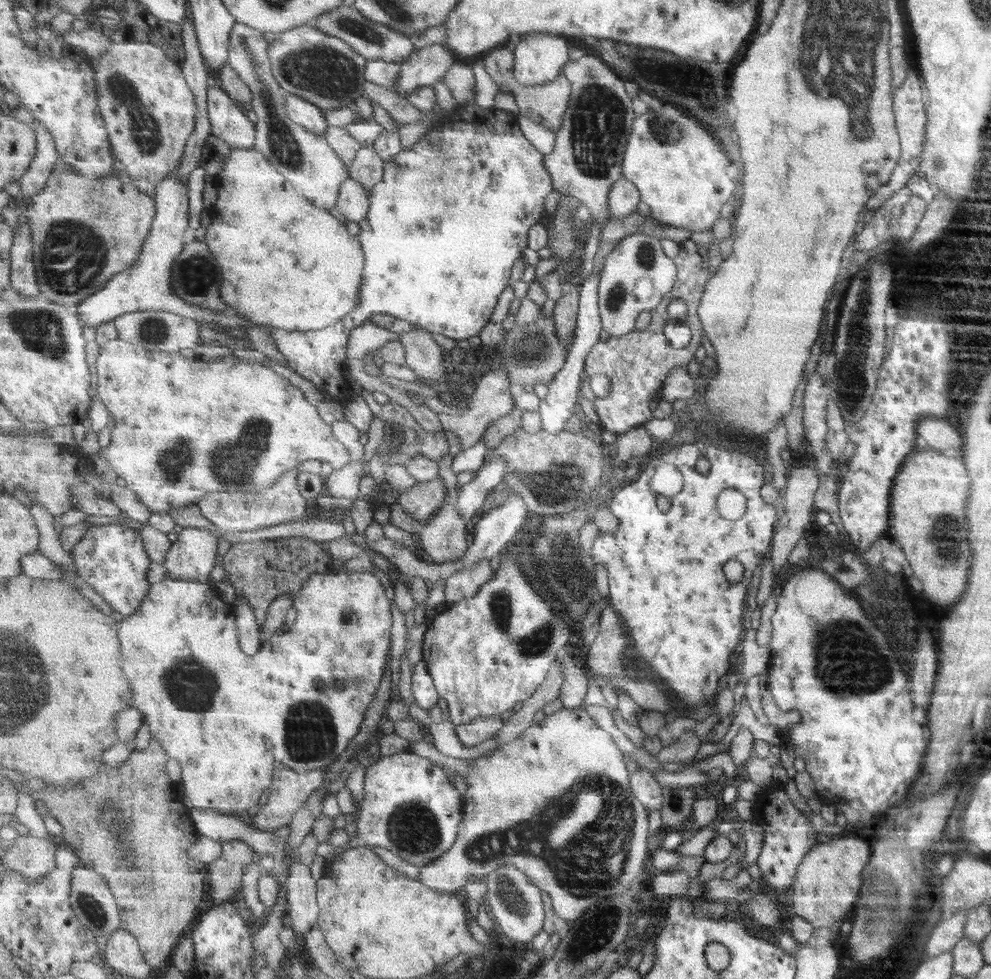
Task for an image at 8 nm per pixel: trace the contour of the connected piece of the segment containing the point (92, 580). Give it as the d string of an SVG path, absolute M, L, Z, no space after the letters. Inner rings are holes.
M106 524L106 526L93 526L88 534L78 543L73 556L78 565L78 572L90 586L94 587L115 608L118 616L132 616L136 614L147 600L151 592L152 584L150 571L152 571L152 560L146 550L147 546L143 534L126 526L126 524Z

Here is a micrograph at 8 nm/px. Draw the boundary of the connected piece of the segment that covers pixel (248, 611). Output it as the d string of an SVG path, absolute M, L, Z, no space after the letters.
M245 596L234 602L237 607L237 622L239 623L239 640L245 652L253 657L262 652L261 624L257 619L252 603Z

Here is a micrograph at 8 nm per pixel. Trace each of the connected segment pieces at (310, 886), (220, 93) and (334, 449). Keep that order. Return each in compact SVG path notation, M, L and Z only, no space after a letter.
M298 859L293 860L287 887L289 890L289 914L292 926L304 936L317 926L321 915L319 903L319 885L321 882L314 878L311 866Z
M220 85L208 88L208 116L212 121L212 135L228 140L232 149L254 149L257 144L257 125L244 114L236 99Z
M112 339L101 345L101 353L97 361L98 394L108 405L113 414L112 442L107 448L108 451L99 449L96 456L93 456L93 472L100 475L107 474L112 468L119 478L124 478L127 486L137 492L140 500L154 513L173 513L173 510L188 506L200 505L200 500L204 499L212 492L227 492L234 495L242 493L262 492L270 489L272 485L295 468L300 468L307 460L321 460L332 463L336 469L344 468L352 462L352 456L348 448L334 436L332 425L328 424L317 406L314 406L305 392L296 386L288 378L278 374L271 366L254 360L242 360L235 355L227 354L224 358L215 361L205 362L202 359L193 357L185 358L179 352L158 352L144 348L142 345L118 339Z

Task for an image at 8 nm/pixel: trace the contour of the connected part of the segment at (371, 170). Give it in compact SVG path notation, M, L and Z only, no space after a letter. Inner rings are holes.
M372 146L364 147L358 152L358 157L350 168L351 177L371 192L384 180L385 165L386 162L382 160L382 156Z

